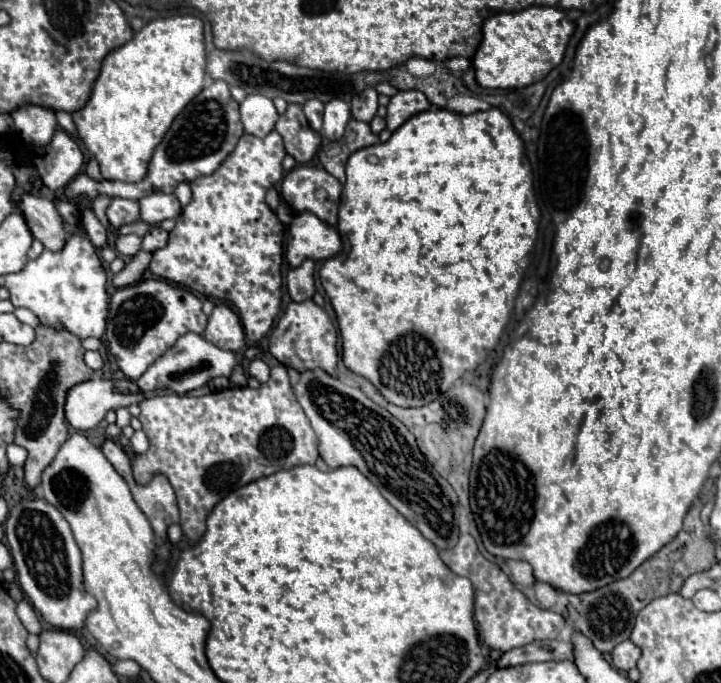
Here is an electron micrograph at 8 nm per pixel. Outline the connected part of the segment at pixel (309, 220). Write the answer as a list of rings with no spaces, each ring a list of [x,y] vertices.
[[[300,213],[288,225],[286,241],[286,261],[290,269],[298,267],[302,261],[326,261],[342,251],[342,241],[336,229],[320,221],[312,213]]]

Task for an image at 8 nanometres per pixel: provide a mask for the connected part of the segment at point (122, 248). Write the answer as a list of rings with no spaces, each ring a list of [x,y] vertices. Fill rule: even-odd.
[[[120,235],[116,239],[116,251],[128,257],[134,257],[140,251],[140,237],[138,235]]]

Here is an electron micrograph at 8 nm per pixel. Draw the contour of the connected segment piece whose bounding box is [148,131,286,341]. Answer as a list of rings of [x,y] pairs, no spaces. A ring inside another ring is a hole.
[[[276,131],[262,139],[244,133],[234,153],[212,175],[190,183],[194,199],[184,207],[170,231],[168,245],[152,253],[148,267],[160,279],[234,305],[250,341],[260,341],[280,311],[284,225],[266,205],[264,197],[282,179],[284,157],[282,137]]]

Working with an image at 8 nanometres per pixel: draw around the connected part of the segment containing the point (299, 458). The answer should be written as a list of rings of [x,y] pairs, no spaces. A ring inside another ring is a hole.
[[[284,365],[272,367],[268,383],[262,383],[258,389],[222,389],[204,397],[158,395],[144,399],[140,403],[140,409],[142,413],[138,419],[142,423],[142,431],[150,441],[150,449],[134,457],[134,481],[138,485],[144,485],[158,473],[168,477],[178,497],[180,527],[190,541],[202,539],[206,531],[206,517],[228,493],[282,469],[292,469],[296,465],[314,465],[318,459],[318,437],[292,393],[288,369]]]

